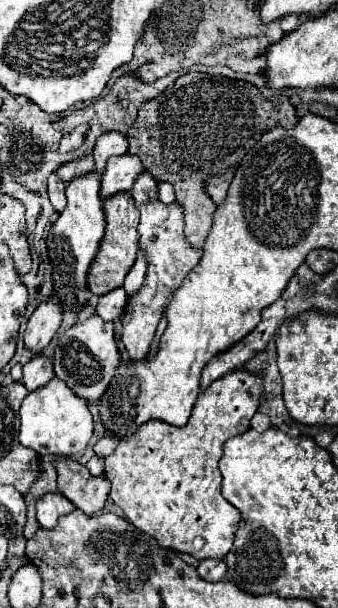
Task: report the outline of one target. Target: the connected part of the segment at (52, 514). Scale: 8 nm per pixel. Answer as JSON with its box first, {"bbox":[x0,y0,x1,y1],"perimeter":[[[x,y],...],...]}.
{"bbox":[37,493,75,529],"perimeter":[[[51,493],[51,495],[43,495],[41,499],[37,499],[37,523],[45,529],[55,527],[57,519],[61,515],[71,513],[75,507],[69,499],[65,499],[61,493]]]}

